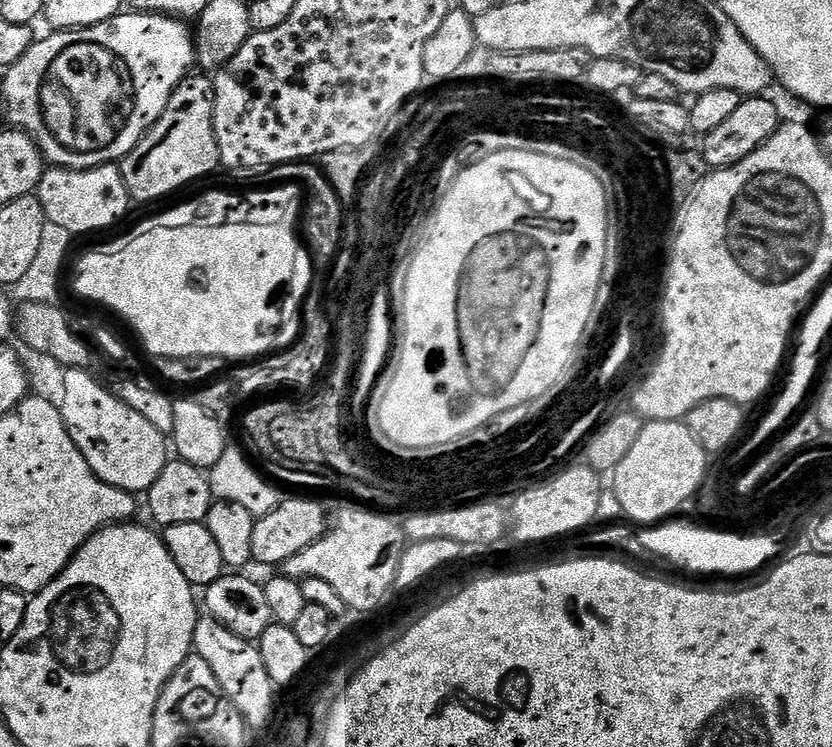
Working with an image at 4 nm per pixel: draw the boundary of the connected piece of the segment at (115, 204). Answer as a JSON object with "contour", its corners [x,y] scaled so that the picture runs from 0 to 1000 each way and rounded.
{"contour":[[[138,218],[120,220],[117,225],[59,224],[50,233],[41,261],[48,268],[54,296],[75,303],[91,319],[142,299],[156,274],[154,250]]]}

